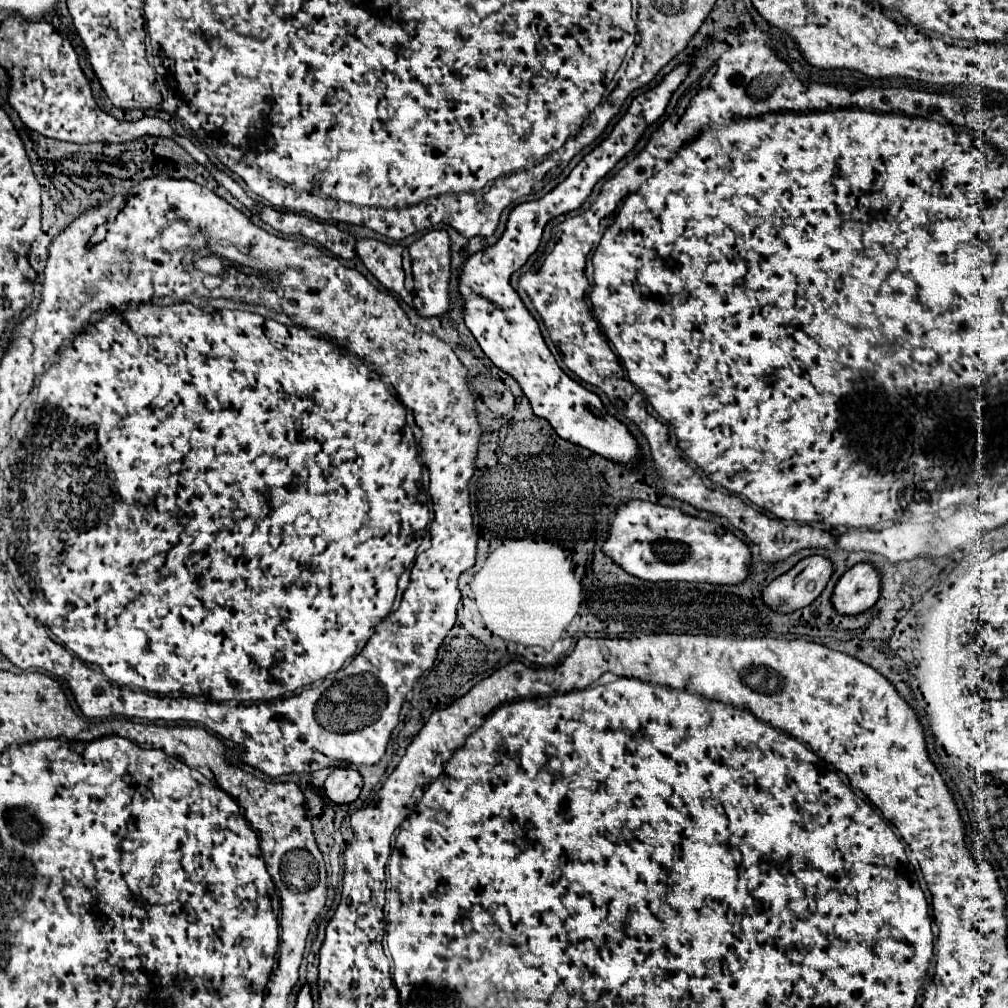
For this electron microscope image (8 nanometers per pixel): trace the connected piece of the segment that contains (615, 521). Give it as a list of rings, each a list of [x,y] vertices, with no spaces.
[[[643,500],[621,504],[609,522],[609,536],[601,550],[627,574],[641,580],[683,580],[731,586],[743,582],[749,574],[749,548],[735,534],[715,522],[691,518],[677,508]]]

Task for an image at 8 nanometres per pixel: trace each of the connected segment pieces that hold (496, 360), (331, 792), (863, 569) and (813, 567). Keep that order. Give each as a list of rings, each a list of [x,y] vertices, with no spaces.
[[[679,64],[655,88],[651,88],[649,92],[643,92],[641,96],[635,96],[631,106],[627,108],[627,114],[613,126],[611,134],[599,146],[595,146],[571,170],[571,174],[549,194],[545,194],[541,200],[523,202],[515,206],[509,214],[503,236],[493,246],[487,246],[481,252],[469,256],[459,276],[459,294],[465,304],[465,310],[463,310],[465,324],[475,336],[475,340],[479,342],[481,350],[487,354],[487,358],[499,370],[507,372],[519,382],[523,394],[529,398],[533,406],[533,412],[539,418],[545,418],[563,440],[579,444],[595,454],[601,454],[603,458],[615,458],[615,462],[635,464],[639,460],[639,446],[635,438],[629,434],[625,424],[621,424],[611,414],[607,414],[597,394],[585,390],[579,382],[571,380],[559,368],[559,364],[555,362],[551,350],[547,348],[541,336],[537,320],[523,306],[519,294],[511,288],[509,276],[517,272],[527,262],[527,258],[537,250],[545,224],[555,216],[561,216],[569,210],[577,210],[587,200],[593,186],[629,150],[633,150],[633,146],[637,144],[645,128],[651,126],[657,118],[661,118],[661,114],[669,104],[671,94],[687,78],[687,72],[689,72],[689,64]]]
[[[349,768],[333,770],[329,774],[329,778],[325,780],[327,798],[337,804],[349,804],[349,802],[357,800],[361,786],[363,786],[361,774],[357,770],[349,770]]]
[[[857,564],[845,572],[831,594],[837,614],[855,616],[869,610],[879,598],[879,574],[871,564]]]
[[[809,556],[795,564],[787,574],[775,578],[761,592],[767,608],[779,614],[789,614],[811,604],[833,574],[833,564],[823,556]]]

